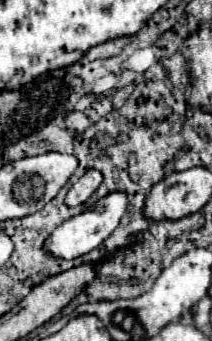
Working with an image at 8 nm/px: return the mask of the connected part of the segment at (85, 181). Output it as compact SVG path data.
M96 169L86 171L86 173L70 187L70 191L68 191L68 195L66 195L66 205L68 205L68 207L82 205L84 201L88 201L88 199L94 195L94 191L100 187L100 183L102 183L102 173L100 173L100 171L96 171Z

